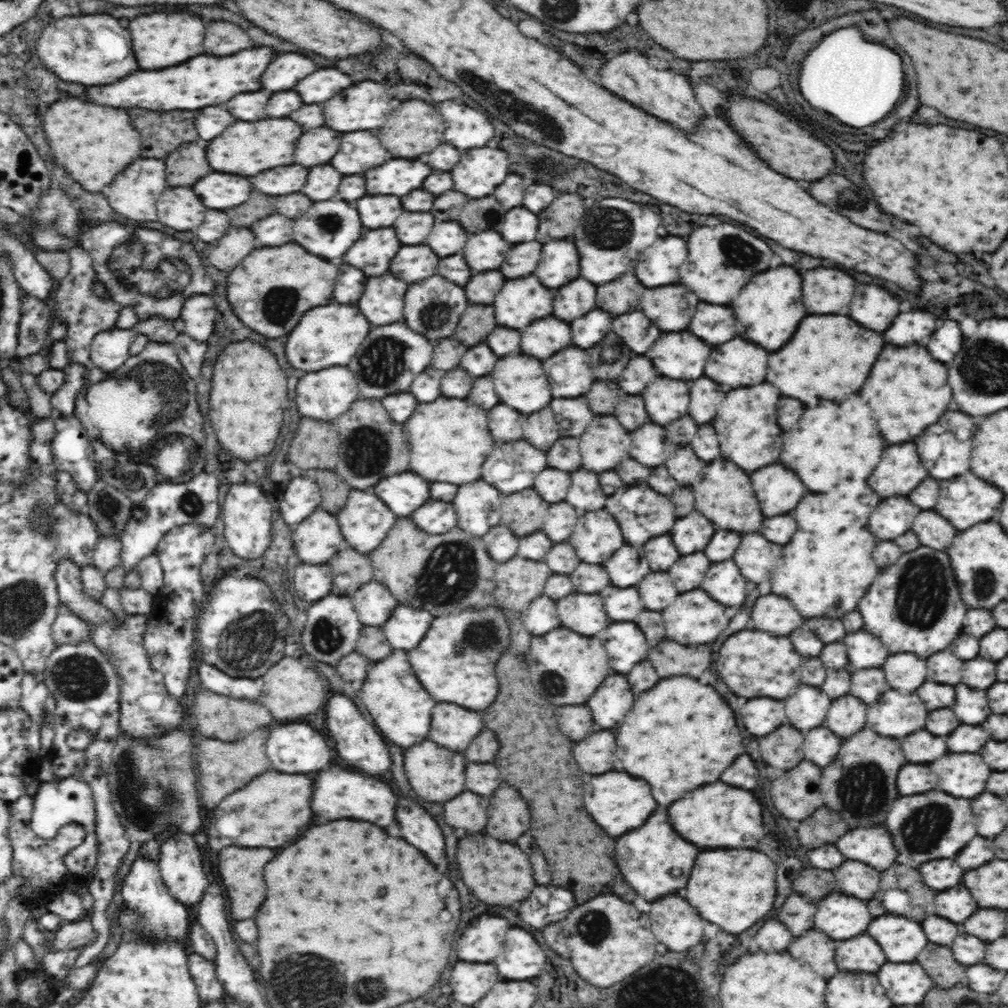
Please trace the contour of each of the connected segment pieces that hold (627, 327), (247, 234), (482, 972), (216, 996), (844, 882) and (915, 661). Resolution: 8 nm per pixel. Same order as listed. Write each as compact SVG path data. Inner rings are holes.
M630 312L614 318L614 332L632 352L638 354L646 352L662 336L662 332L642 312Z
M240 228L234 234L222 236L218 242L210 244L212 266L218 270L232 270L240 260L254 250L254 234L248 228Z
M458 962L450 974L450 988L454 990L454 998L464 1006L476 1004L496 982L498 972L494 964Z
M192 953L187 956L187 965L201 1002L206 1004L206 1002L222 1000L225 991L217 979L215 963L202 958L199 954Z
M846 860L836 872L836 884L838 888L848 894L856 896L860 900L870 900L880 890L880 872L862 864Z
M908 652L890 656L882 670L886 674L888 684L896 690L914 692L926 682L926 660Z

